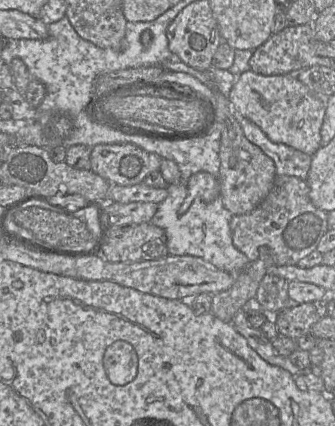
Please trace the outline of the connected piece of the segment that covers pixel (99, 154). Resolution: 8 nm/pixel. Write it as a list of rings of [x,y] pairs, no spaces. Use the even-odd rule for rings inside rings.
[[[99,144],[91,149],[91,171],[111,185],[132,186],[143,182],[147,175],[160,171],[162,158],[133,144]]]

